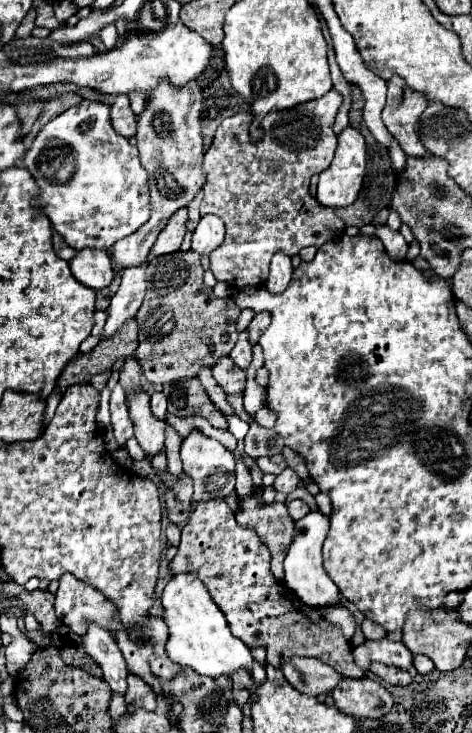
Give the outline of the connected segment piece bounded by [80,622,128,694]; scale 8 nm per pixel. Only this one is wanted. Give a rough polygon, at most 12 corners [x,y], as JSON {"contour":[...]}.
{"contour":[[88,622],[80,646],[100,664],[112,692],[124,694],[128,668],[114,636]]}

